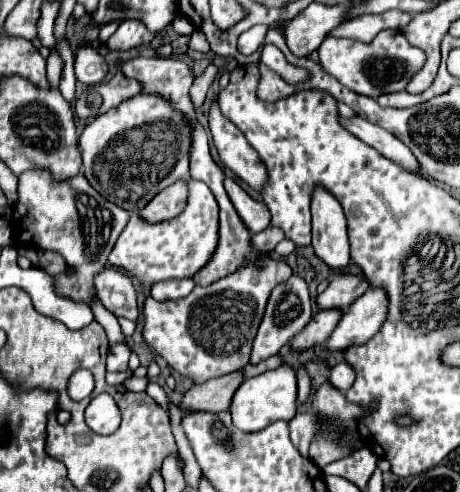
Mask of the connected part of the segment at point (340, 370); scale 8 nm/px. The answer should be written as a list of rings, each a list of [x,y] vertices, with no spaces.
[[[340,362],[336,364],[332,370],[330,370],[330,376],[328,376],[328,384],[340,392],[346,392],[352,382],[354,382],[354,370],[346,364],[346,362]]]

